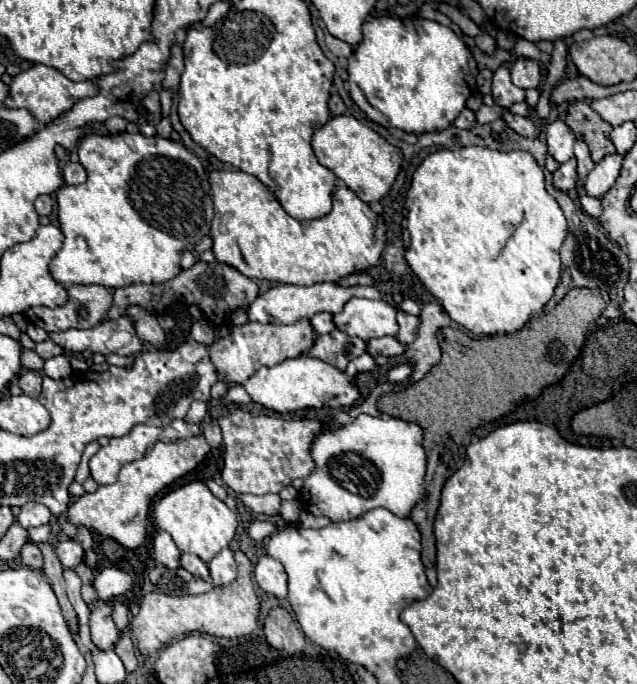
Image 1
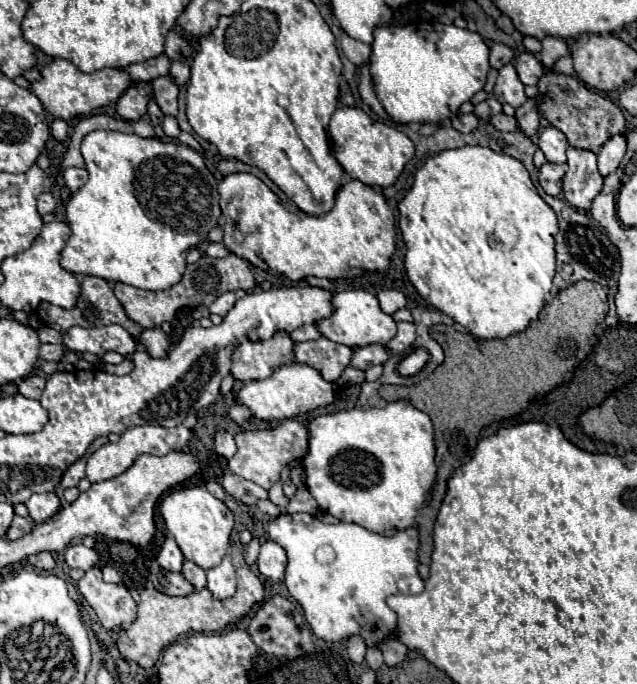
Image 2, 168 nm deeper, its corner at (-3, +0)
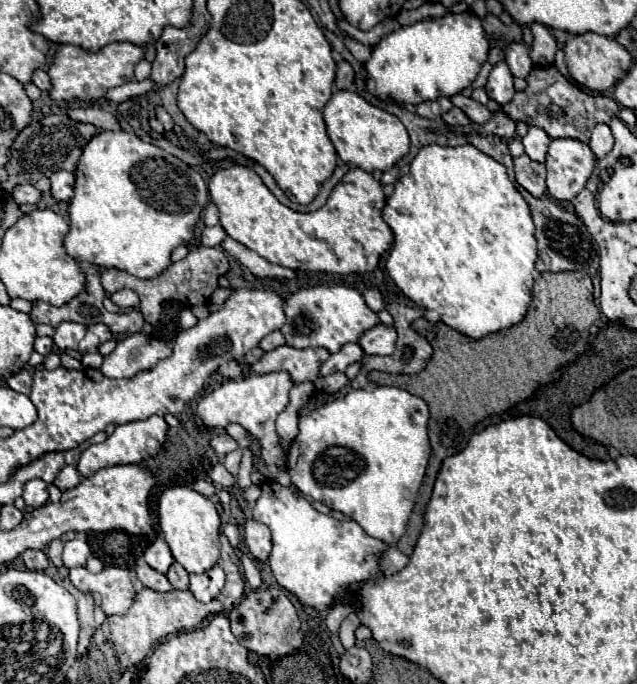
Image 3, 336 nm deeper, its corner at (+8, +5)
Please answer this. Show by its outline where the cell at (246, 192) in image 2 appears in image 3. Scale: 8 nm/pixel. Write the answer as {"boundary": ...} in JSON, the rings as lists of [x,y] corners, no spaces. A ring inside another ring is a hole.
{"boundary":[[[235,165],[229,169],[219,169],[209,181],[211,201],[217,205],[221,215],[221,225],[225,233],[245,245],[247,249],[259,253],[263,259],[275,265],[283,265],[289,269],[301,271],[326,272],[330,274],[363,273],[363,256],[369,260],[369,271],[373,271],[381,259],[381,255],[391,247],[393,233],[389,225],[383,221],[381,211],[385,207],[383,185],[363,169],[349,169],[345,177],[333,187],[327,203],[313,213],[297,213],[285,205],[281,205],[273,193],[263,185],[259,175],[245,165]]]}

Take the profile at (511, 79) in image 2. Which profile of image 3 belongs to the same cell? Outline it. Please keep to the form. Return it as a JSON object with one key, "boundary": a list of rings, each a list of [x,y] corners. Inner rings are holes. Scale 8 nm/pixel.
{"boundary":[[[497,63],[493,65],[493,71],[489,73],[487,85],[485,85],[487,95],[497,101],[499,105],[505,105],[513,99],[515,89],[513,89],[513,75],[507,67],[507,63]]]}

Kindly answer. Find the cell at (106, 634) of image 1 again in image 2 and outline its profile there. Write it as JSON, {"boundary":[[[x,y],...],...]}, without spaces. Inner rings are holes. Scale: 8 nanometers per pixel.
{"boundary":[[[98,566],[90,568],[78,580],[78,592],[94,608],[102,626],[108,630],[128,626],[136,620],[136,602],[130,590],[122,584],[104,582]]]}

